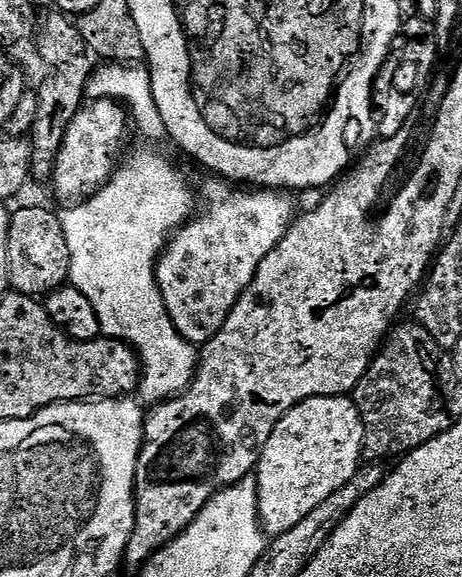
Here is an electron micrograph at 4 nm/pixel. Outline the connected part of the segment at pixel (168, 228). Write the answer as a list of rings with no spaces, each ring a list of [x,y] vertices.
[[[150,149],[132,153],[114,170],[114,176],[103,189],[67,208],[70,210],[63,212],[61,219],[70,256],[69,284],[88,295],[92,307],[96,307],[103,334],[126,342],[138,354],[142,363],[141,400],[161,403],[184,392],[194,382],[194,373],[198,370],[199,350],[176,331],[156,276],[156,262],[170,238],[195,216],[196,189],[168,158]]]

